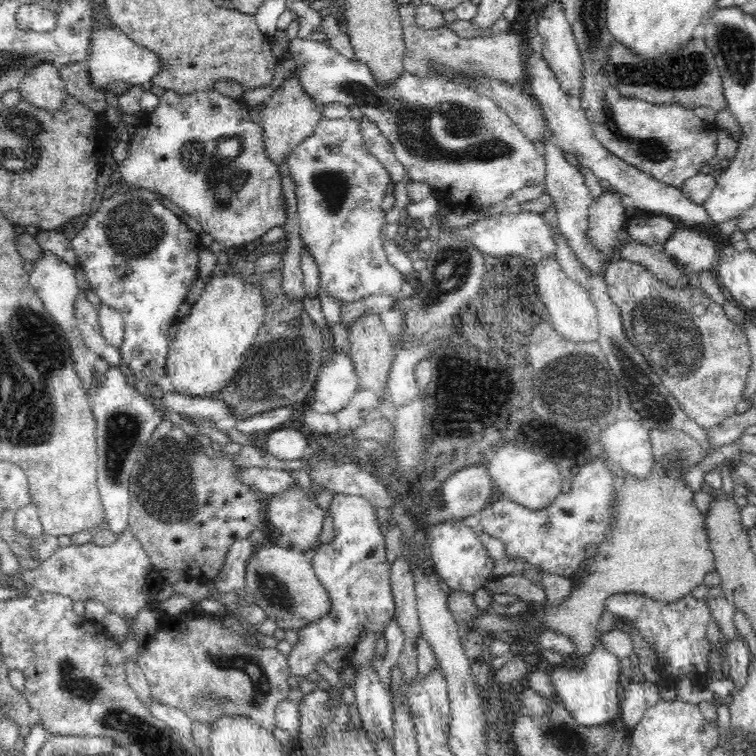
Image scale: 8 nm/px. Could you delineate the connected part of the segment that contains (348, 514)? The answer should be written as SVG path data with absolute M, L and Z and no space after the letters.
M334 493L329 506L328 514L333 518L334 540L329 544L321 544L310 559L319 578L320 584L328 591L332 606L326 616L316 622L308 624L302 630L298 630L298 644L292 647L288 654L288 664L290 672L296 676L305 678L308 674L314 672L314 667L326 651L332 649L346 649L347 660L353 666L356 672L355 704L357 704L361 718L362 729L366 731L368 739L374 743L382 736L393 740L393 700L387 688L380 683L377 666L378 662L373 660L376 635L384 630L390 620L395 616L395 602L391 591L390 569L391 565L386 559L385 538L382 532L378 531L377 516L373 516L373 508L366 506L366 503L360 504L362 497L354 498L354 495L348 493Z

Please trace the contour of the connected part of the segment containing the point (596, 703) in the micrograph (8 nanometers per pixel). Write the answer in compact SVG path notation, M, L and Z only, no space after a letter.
M598 634L598 641L595 642L593 651L583 658L584 666L578 673L572 673L569 669L560 669L559 666L555 666L552 670L551 678L555 692L561 697L564 706L580 726L607 724L621 711L621 701L618 698L617 689L622 675L619 668L620 658L607 649L601 636L602 634Z

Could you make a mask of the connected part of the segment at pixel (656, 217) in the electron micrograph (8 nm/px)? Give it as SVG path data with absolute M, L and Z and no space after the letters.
M646 213L628 220L624 233L627 239L661 247L678 226L678 222L666 215Z

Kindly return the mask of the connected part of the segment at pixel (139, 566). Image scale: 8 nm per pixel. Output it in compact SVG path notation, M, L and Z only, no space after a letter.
M129 529L123 532L124 535L111 545L98 546L90 541L88 544L58 547L37 568L20 568L20 578L38 593L62 594L82 602L94 599L102 603L109 613L134 620L142 608L157 606L156 594L166 582L160 570L151 563L142 543Z

